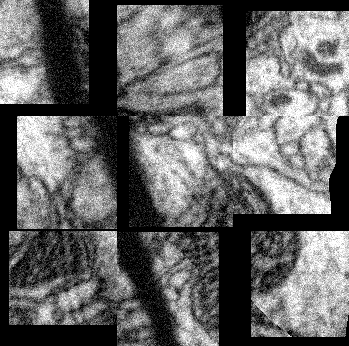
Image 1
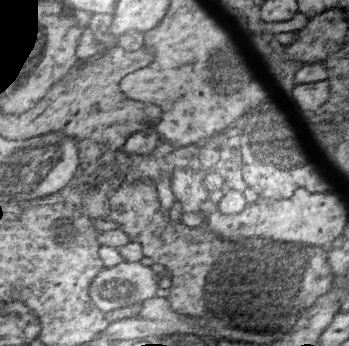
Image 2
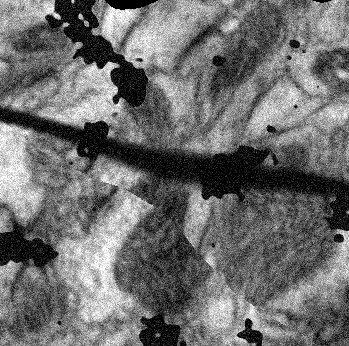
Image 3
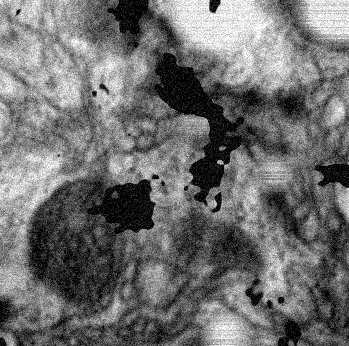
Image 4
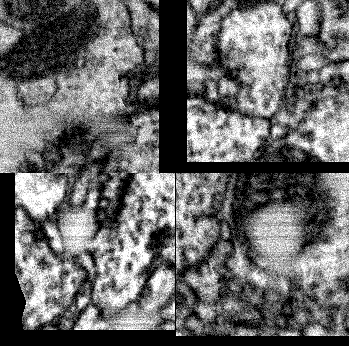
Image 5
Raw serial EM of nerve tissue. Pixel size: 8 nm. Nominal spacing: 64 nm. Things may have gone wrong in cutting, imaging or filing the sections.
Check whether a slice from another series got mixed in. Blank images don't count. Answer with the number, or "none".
2

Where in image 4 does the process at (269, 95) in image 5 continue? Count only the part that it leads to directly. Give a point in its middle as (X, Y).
(113, 84)

